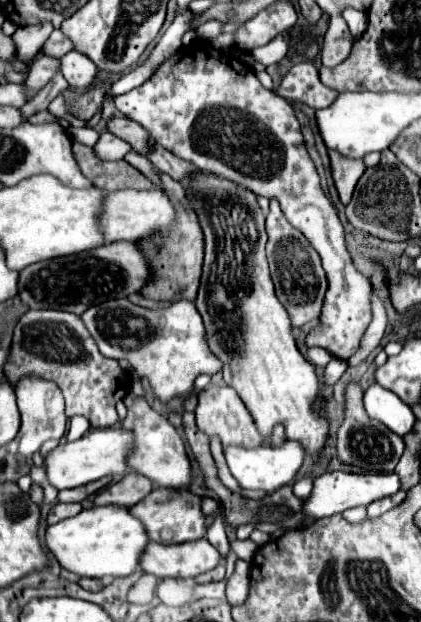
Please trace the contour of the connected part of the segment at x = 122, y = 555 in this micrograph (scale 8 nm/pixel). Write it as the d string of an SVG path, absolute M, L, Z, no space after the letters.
M117 504L95 506L91 510L83 510L81 516L73 516L55 526L49 526L45 538L49 552L59 560L65 570L87 578L131 576L137 570L149 542L151 538L145 526L135 520L129 508Z

